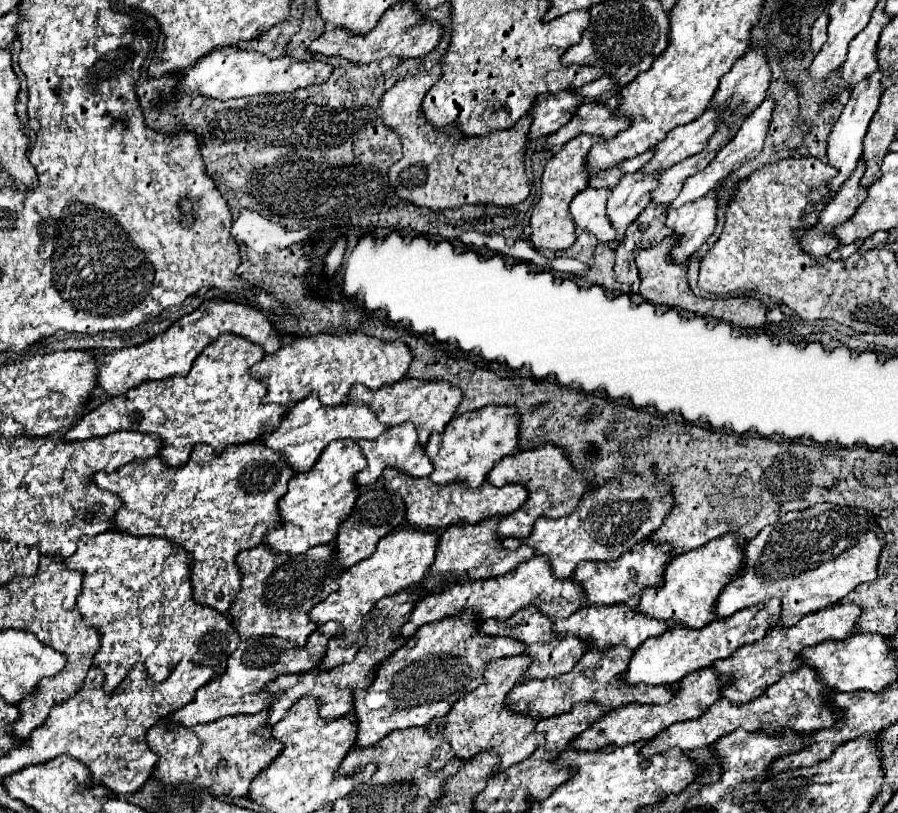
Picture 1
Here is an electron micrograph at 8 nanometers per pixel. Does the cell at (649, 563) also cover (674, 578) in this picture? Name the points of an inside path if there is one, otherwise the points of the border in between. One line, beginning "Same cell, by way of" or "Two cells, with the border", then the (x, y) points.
Two cells, with the border (636, 609), (637, 605), (640, 603), (642, 592), (646, 588), (661, 587), (661, 585), (664, 583), (664, 574), (667, 565), (672, 561), (673, 556)

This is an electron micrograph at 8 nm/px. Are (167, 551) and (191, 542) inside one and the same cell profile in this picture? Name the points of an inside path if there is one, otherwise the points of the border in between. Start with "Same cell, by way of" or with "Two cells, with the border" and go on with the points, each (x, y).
Two cells, with the border (117, 530), (133, 534), (137, 537), (162, 537), (186, 550), (193, 558), (191, 579), (194, 600)

